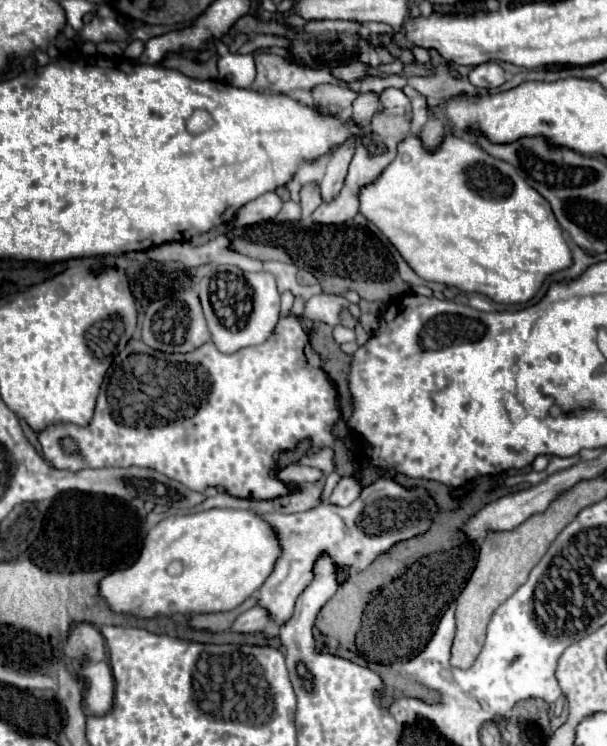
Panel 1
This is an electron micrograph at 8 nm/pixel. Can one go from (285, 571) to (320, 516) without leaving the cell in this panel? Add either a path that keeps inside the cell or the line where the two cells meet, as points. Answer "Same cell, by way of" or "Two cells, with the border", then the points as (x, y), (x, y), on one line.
Same cell, by way of (284, 567)

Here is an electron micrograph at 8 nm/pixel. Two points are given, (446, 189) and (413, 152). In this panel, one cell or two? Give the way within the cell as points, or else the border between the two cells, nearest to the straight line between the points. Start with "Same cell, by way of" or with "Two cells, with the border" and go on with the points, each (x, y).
Same cell, by way of (423, 168)

